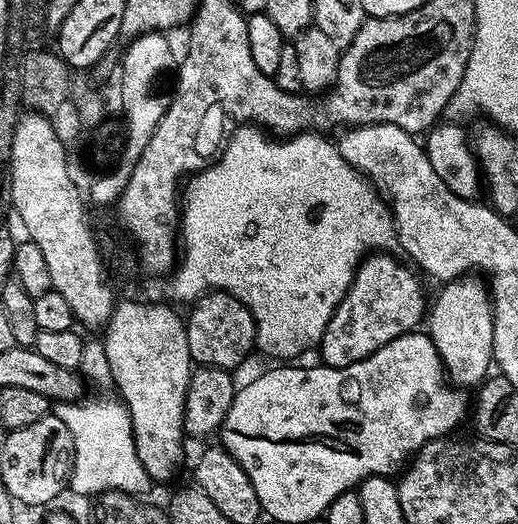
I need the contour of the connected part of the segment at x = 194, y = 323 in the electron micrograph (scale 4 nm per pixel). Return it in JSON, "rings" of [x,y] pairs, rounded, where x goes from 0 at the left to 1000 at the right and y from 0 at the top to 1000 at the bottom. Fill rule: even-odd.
{"rings":[[[407,555],[392,563],[373,588],[357,620],[367,676],[375,691],[409,702],[452,706],[458,695],[473,691],[475,677],[483,670],[486,674],[492,670],[498,616],[492,615],[490,601],[483,597],[481,584],[465,580],[442,557]]]}

